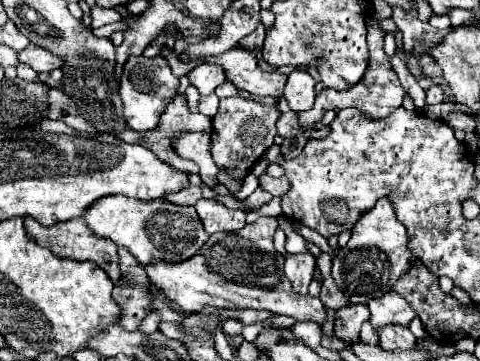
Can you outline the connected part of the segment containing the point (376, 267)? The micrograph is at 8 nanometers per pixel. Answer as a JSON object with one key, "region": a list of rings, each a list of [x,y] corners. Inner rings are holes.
{"region":[[[382,198],[370,212],[362,214],[352,230],[352,238],[348,240],[346,248],[334,256],[332,278],[352,304],[368,304],[368,300],[390,292],[396,280],[410,268],[412,260],[414,256],[408,250],[408,232],[396,218],[392,204]]]}

